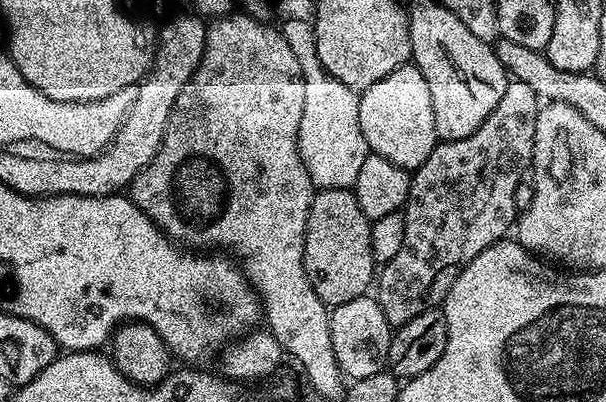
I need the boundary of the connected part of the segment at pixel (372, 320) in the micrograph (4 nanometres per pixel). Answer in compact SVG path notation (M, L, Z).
M364 295L349 299L349 303L334 306L330 315L333 355L337 355L337 363L344 378L351 381L369 379L369 375L377 375L388 368L393 327L385 319L385 311L374 296Z

